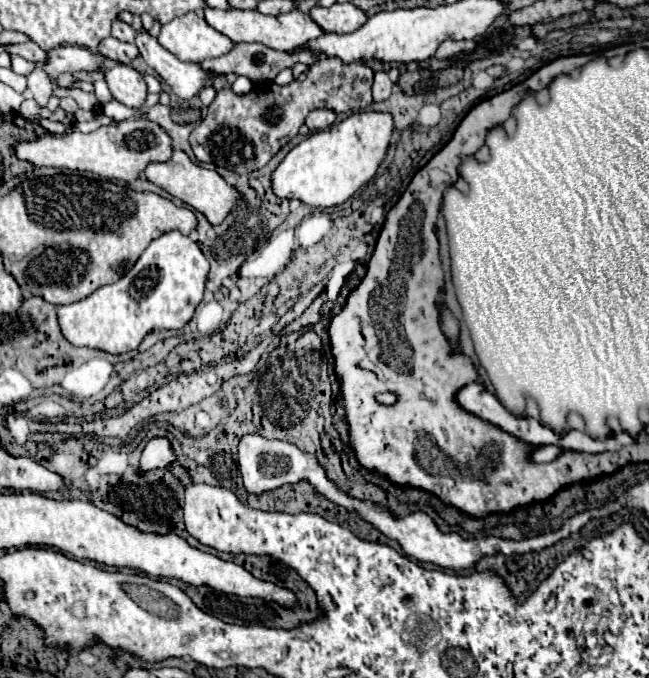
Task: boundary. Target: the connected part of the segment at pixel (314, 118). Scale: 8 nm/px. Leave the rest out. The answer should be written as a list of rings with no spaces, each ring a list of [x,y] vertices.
[[[312,110],[306,116],[306,126],[310,128],[310,132],[318,132],[324,128],[330,128],[336,120],[336,112],[332,110]]]

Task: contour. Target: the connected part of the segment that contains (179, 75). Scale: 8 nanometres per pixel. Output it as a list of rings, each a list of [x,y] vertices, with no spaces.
[[[146,30],[136,32],[136,46],[138,46],[144,62],[150,68],[154,68],[162,80],[166,80],[170,84],[170,88],[174,90],[176,96],[180,96],[184,100],[190,100],[210,78],[210,74],[200,70],[200,66],[196,66],[192,62],[182,62],[174,54],[164,50],[158,44],[158,40],[152,34],[148,34]]]

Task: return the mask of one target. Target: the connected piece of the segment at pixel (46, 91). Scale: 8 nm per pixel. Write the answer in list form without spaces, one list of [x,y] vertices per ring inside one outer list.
[[[34,68],[32,74],[28,76],[28,88],[32,90],[34,100],[36,100],[40,106],[46,106],[48,98],[52,96],[52,80],[48,78],[46,70]]]

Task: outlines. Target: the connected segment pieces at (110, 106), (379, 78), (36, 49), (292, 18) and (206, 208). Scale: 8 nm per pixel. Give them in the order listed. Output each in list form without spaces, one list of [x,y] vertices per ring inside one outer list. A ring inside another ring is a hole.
[[[108,100],[102,104],[102,114],[106,114],[108,118],[114,118],[114,120],[126,120],[130,116],[138,116],[140,110],[132,110],[132,108],[126,108],[124,104],[120,104],[116,100]]]
[[[376,72],[374,74],[374,84],[372,84],[372,98],[374,98],[374,102],[386,100],[392,94],[392,88],[394,88],[394,84],[390,82],[386,72]]]
[[[26,42],[26,44],[12,44],[8,46],[10,54],[18,54],[30,62],[46,62],[48,60],[48,52],[42,50],[38,44],[34,42]]]
[[[204,8],[204,20],[214,30],[218,30],[224,36],[228,36],[232,42],[260,42],[260,44],[264,44],[268,48],[282,50],[282,52],[290,52],[294,48],[300,48],[308,40],[318,38],[320,34],[324,34],[322,28],[316,22],[310,22],[310,16],[300,12],[300,10],[288,12],[288,14],[280,14],[280,16],[266,16],[266,14],[260,14],[258,10]]]
[[[174,150],[172,158],[168,162],[150,162],[144,170],[144,176],[150,182],[154,182],[156,186],[170,192],[174,198],[188,204],[190,208],[202,212],[212,226],[220,224],[226,218],[226,214],[232,210],[232,206],[240,200],[240,194],[236,192],[236,188],[226,184],[226,180],[218,172],[206,170],[206,168],[194,164],[188,158],[188,154],[182,152],[182,150]]]

